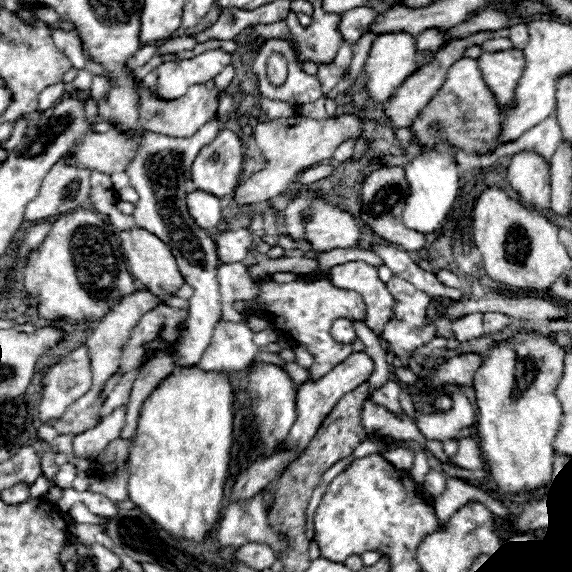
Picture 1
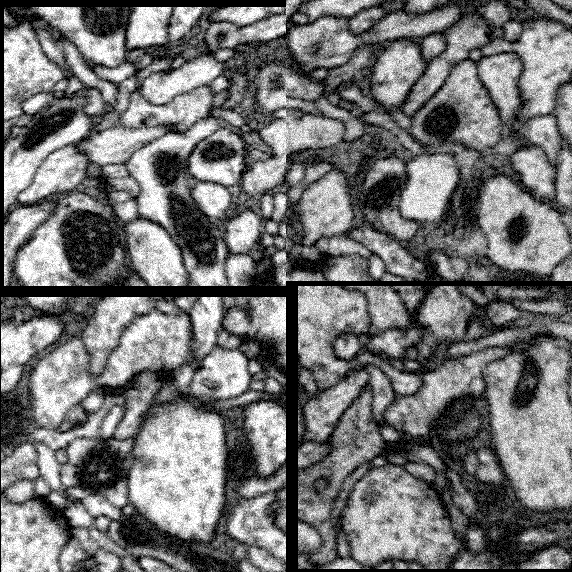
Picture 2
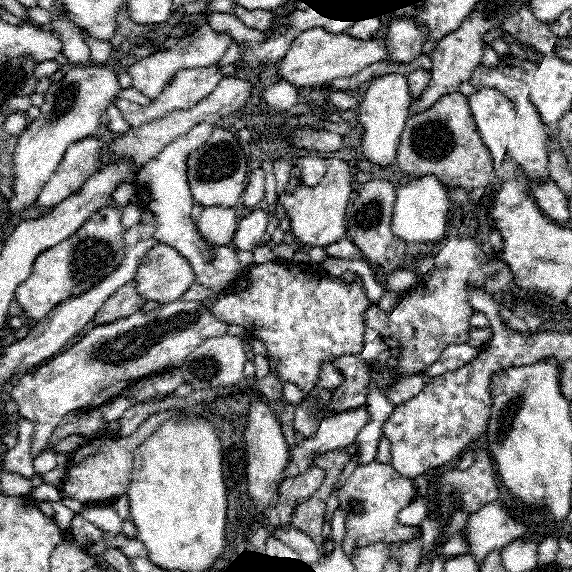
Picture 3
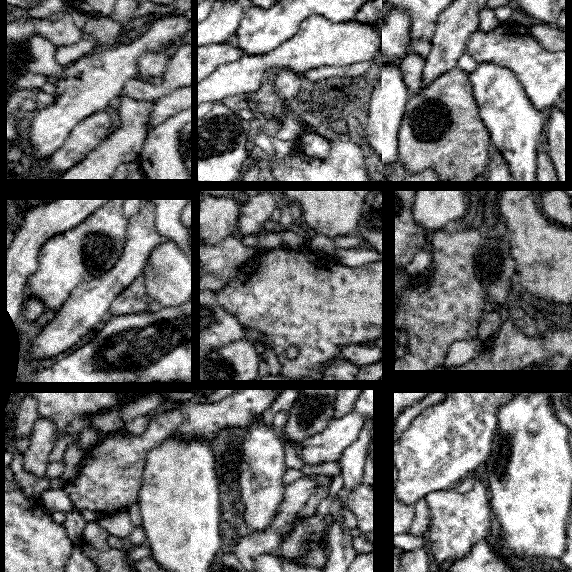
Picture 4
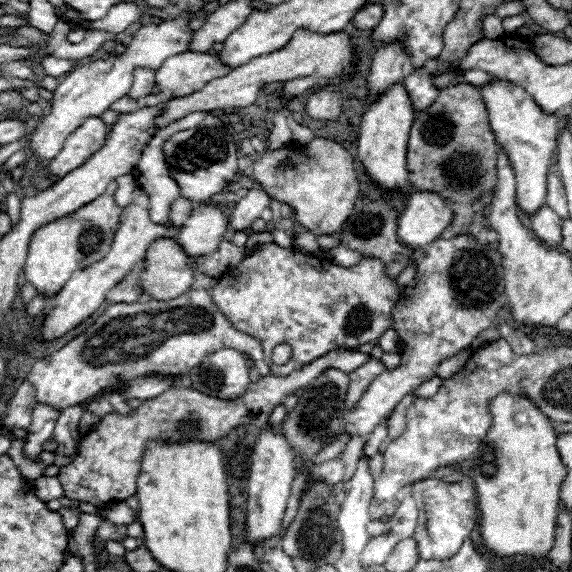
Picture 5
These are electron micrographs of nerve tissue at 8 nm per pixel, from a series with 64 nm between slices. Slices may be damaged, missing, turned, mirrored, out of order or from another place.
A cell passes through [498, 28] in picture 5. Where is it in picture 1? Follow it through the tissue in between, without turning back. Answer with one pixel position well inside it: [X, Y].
[518, 33]

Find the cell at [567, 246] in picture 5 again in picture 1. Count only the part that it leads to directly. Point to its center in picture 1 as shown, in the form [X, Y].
[562, 166]

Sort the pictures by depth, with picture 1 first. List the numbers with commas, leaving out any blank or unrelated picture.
1, 2, 3, 4, 5

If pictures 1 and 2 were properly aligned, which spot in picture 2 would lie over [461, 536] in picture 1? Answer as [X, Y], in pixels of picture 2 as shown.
[490, 550]

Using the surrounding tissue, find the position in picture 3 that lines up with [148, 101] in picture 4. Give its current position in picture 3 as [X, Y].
[142, 123]

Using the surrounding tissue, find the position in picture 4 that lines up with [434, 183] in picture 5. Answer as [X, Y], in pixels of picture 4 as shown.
[427, 173]

